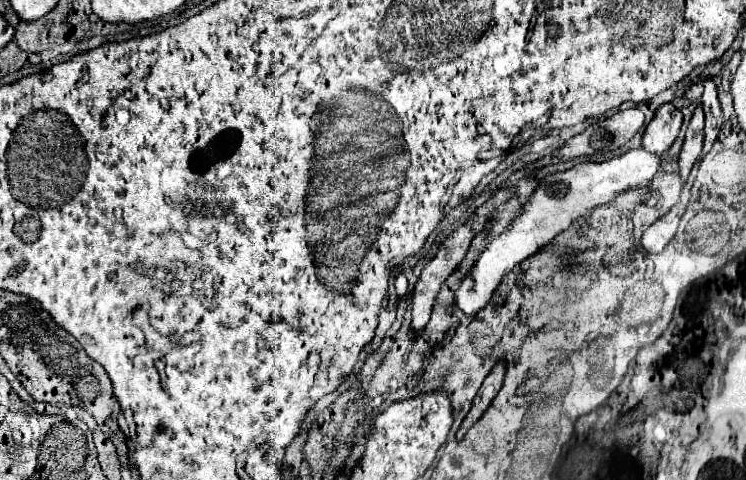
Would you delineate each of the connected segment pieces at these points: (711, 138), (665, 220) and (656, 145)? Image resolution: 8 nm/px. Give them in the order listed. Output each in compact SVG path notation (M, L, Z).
M712 78L704 82L704 94L702 94L702 108L706 114L706 126L704 126L704 150L710 150L712 144L718 138L718 132L722 128L722 110L718 102L718 90Z
M662 216L658 218L648 230L644 230L642 234L642 250L648 254L658 254L664 250L664 246L672 240L672 236L676 234L680 216Z
M662 104L642 136L642 148L652 154L666 152L678 136L682 114L674 104Z

